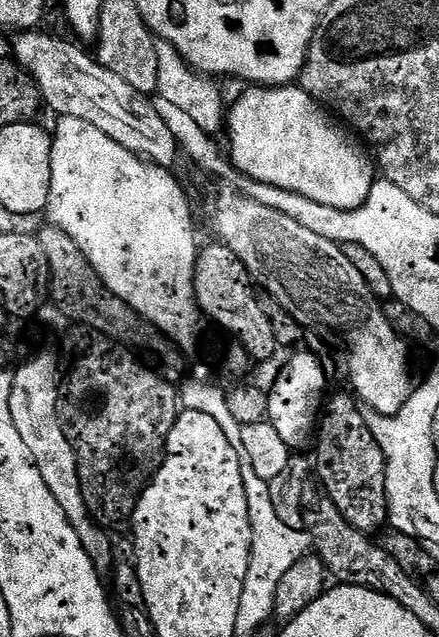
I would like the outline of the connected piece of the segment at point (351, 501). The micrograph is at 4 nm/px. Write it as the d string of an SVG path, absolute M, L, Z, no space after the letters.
M354 394L335 395L330 399L331 396L322 404L317 419L317 434L313 439L315 471L327 490L326 498L330 506L339 510L336 511L338 518L344 519L357 531L375 533L371 531L377 530L389 519L387 462L383 450L377 445L367 424L367 415L361 410Z

